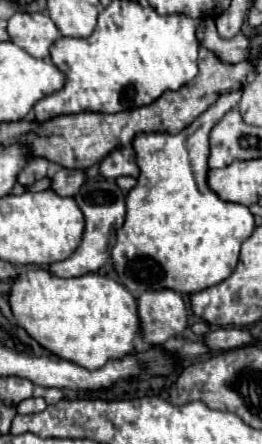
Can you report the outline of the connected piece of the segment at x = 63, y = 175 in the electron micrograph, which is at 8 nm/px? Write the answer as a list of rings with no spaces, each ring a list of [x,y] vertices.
[[[59,168],[51,176],[51,190],[59,196],[75,196],[75,192],[79,192],[83,180],[85,180],[85,174],[81,170]]]

